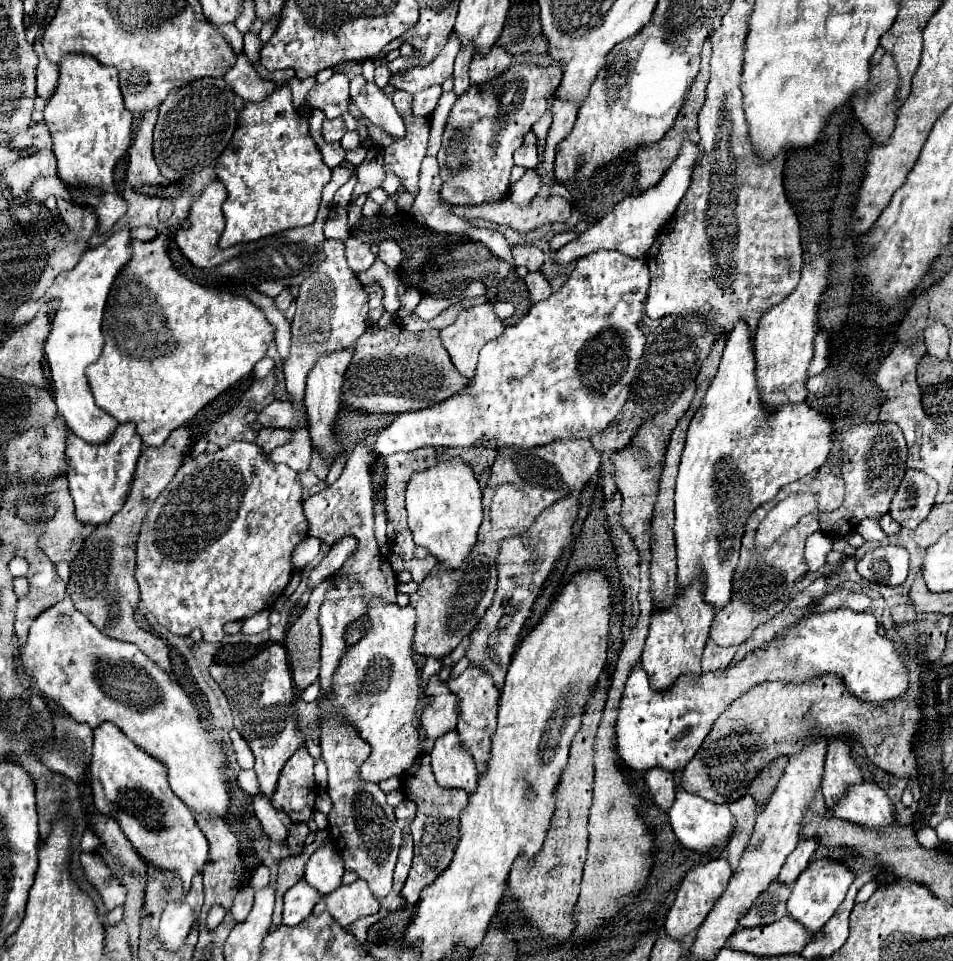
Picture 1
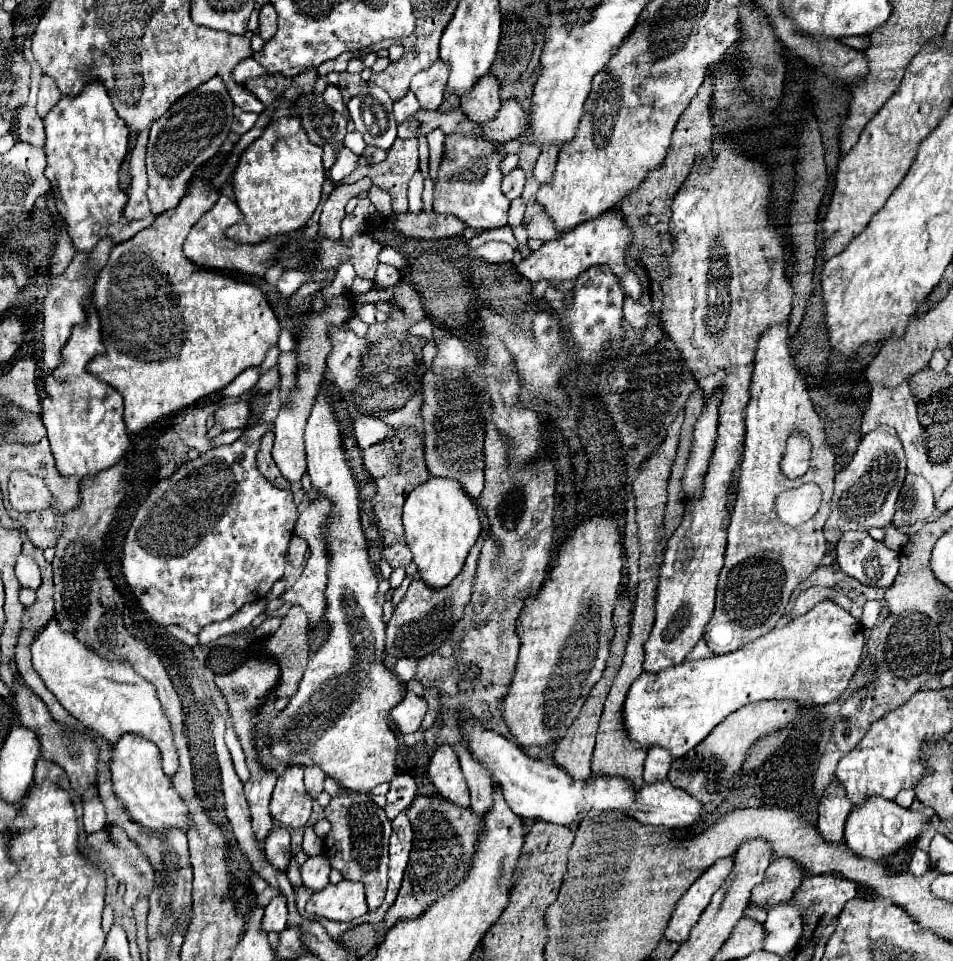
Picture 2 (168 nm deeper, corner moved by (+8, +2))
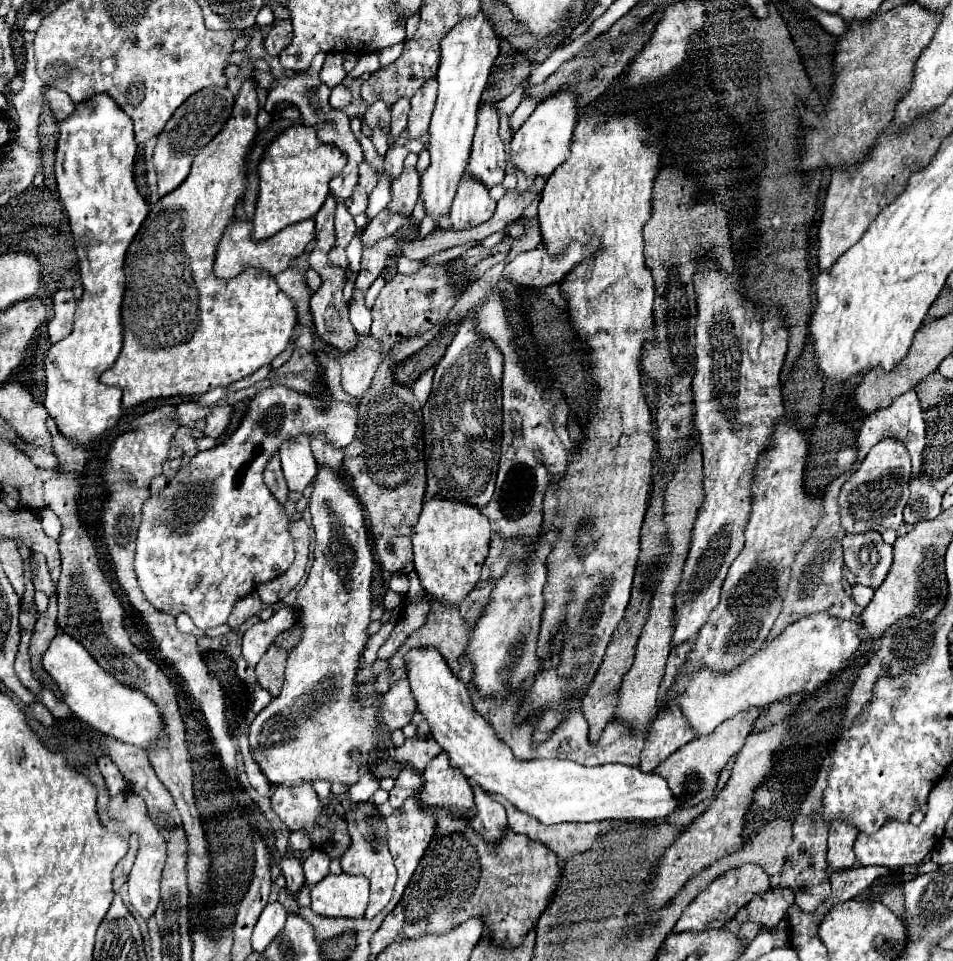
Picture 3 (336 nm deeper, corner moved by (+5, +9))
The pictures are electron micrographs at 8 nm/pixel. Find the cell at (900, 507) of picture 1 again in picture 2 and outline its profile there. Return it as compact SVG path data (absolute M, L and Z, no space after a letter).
M908 473L896 503L894 527L906 527L918 521L926 521L928 517L932 517L932 513L934 513L932 487L924 477Z

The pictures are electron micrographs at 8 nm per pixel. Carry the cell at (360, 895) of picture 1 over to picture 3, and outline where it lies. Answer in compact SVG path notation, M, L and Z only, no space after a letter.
M329 874L311 888L311 910L323 916L365 916L369 902L369 880L365 876Z

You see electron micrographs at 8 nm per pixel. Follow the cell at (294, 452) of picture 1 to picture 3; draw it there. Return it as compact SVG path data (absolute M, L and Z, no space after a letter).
M299 434L283 440L281 448L281 466L291 492L303 492L309 482L313 482L317 472L317 462L309 448L307 434Z

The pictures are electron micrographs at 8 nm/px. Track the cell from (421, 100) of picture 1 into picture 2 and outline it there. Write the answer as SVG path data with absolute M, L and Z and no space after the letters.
M408 93L406 97L402 97L400 101L394 103L394 119L396 123L406 121L410 115L414 115L420 109L420 103L416 101L416 97L412 93Z

